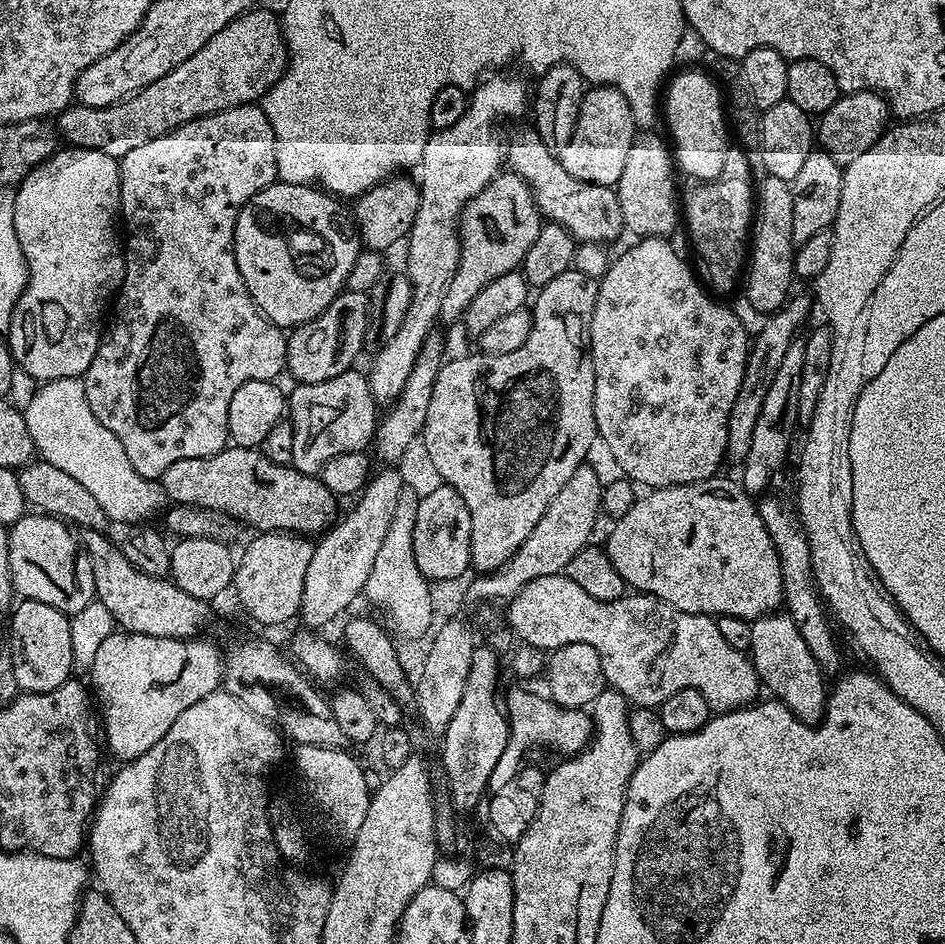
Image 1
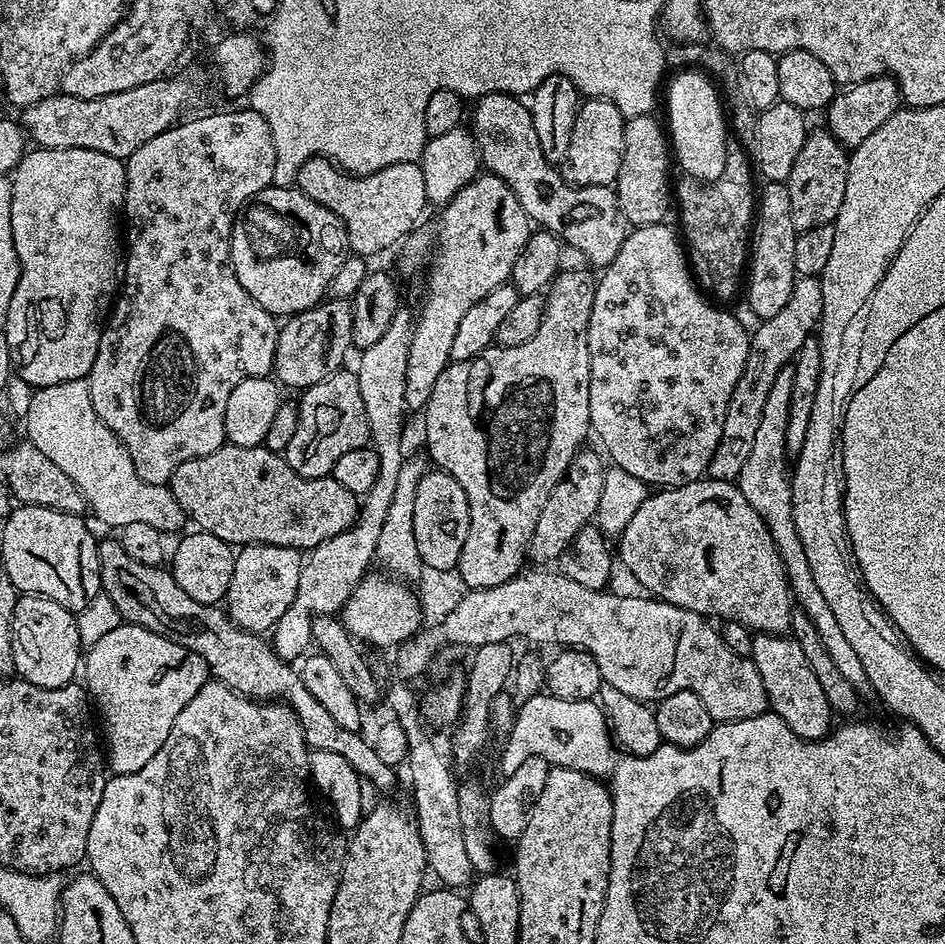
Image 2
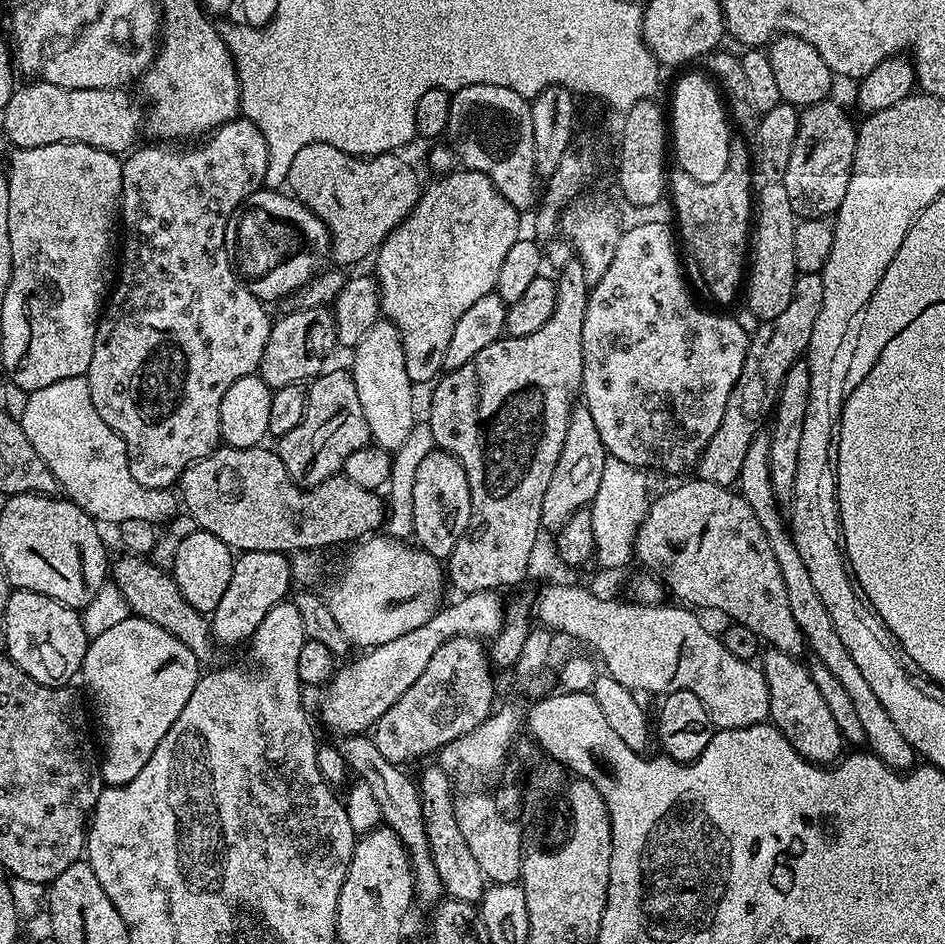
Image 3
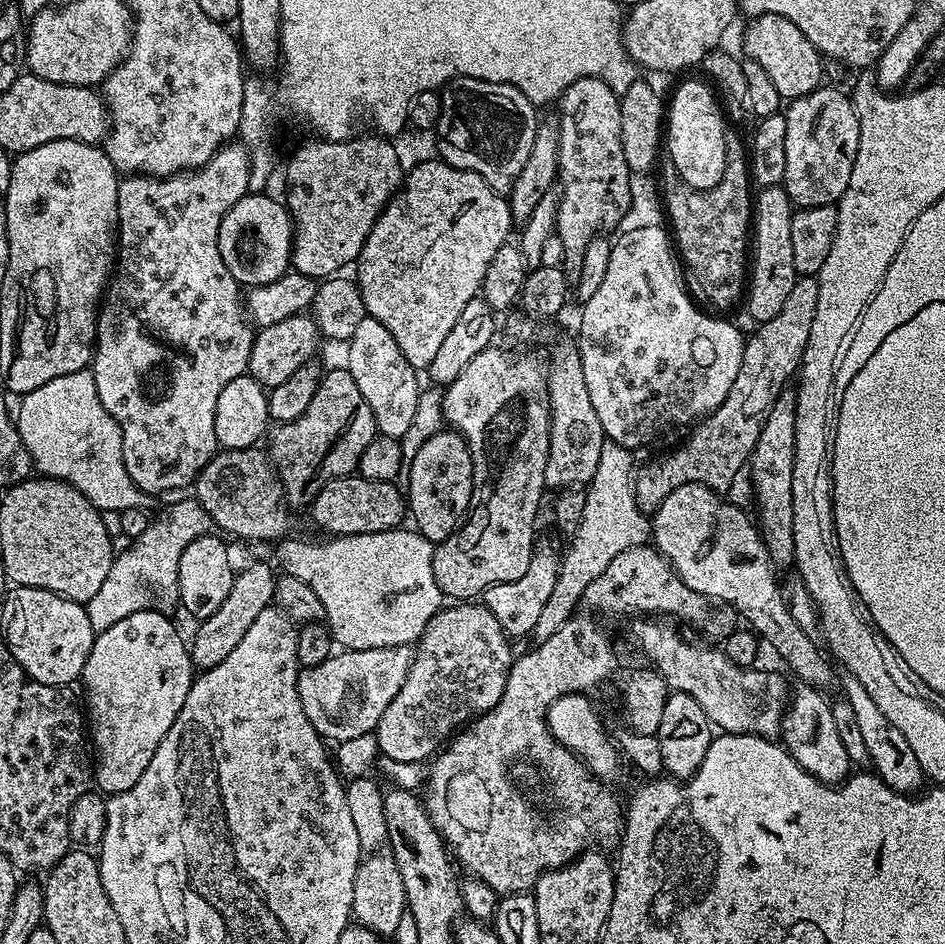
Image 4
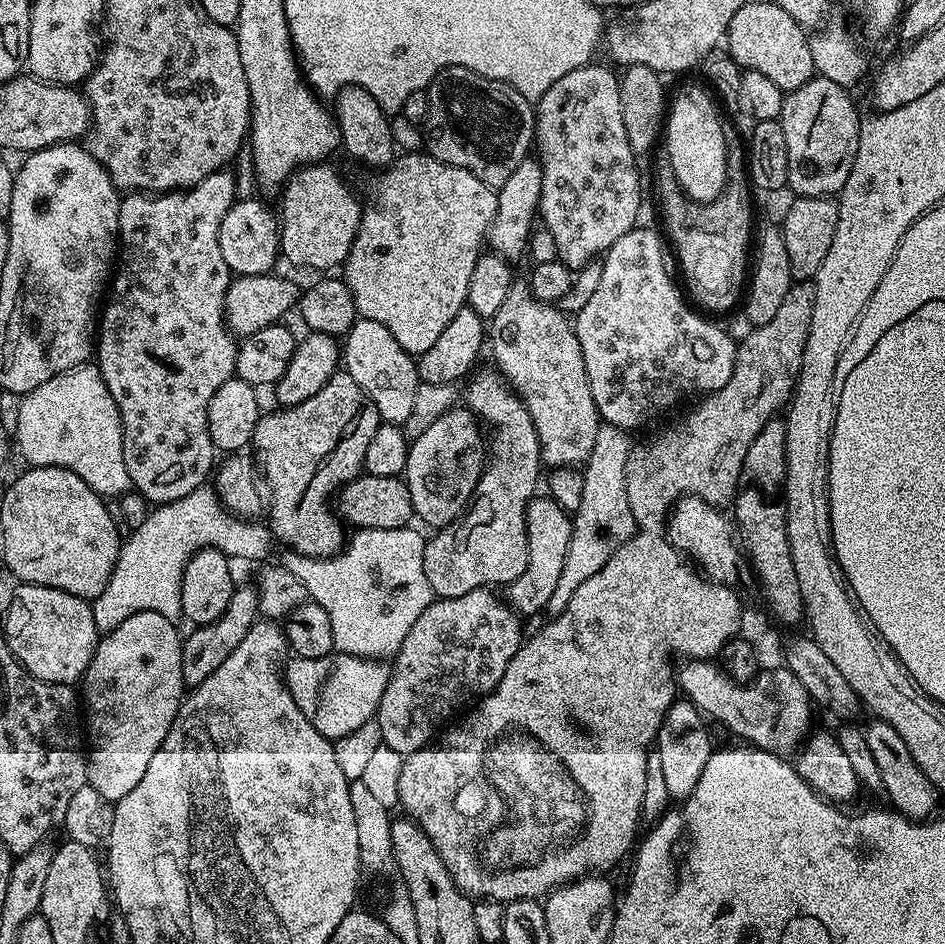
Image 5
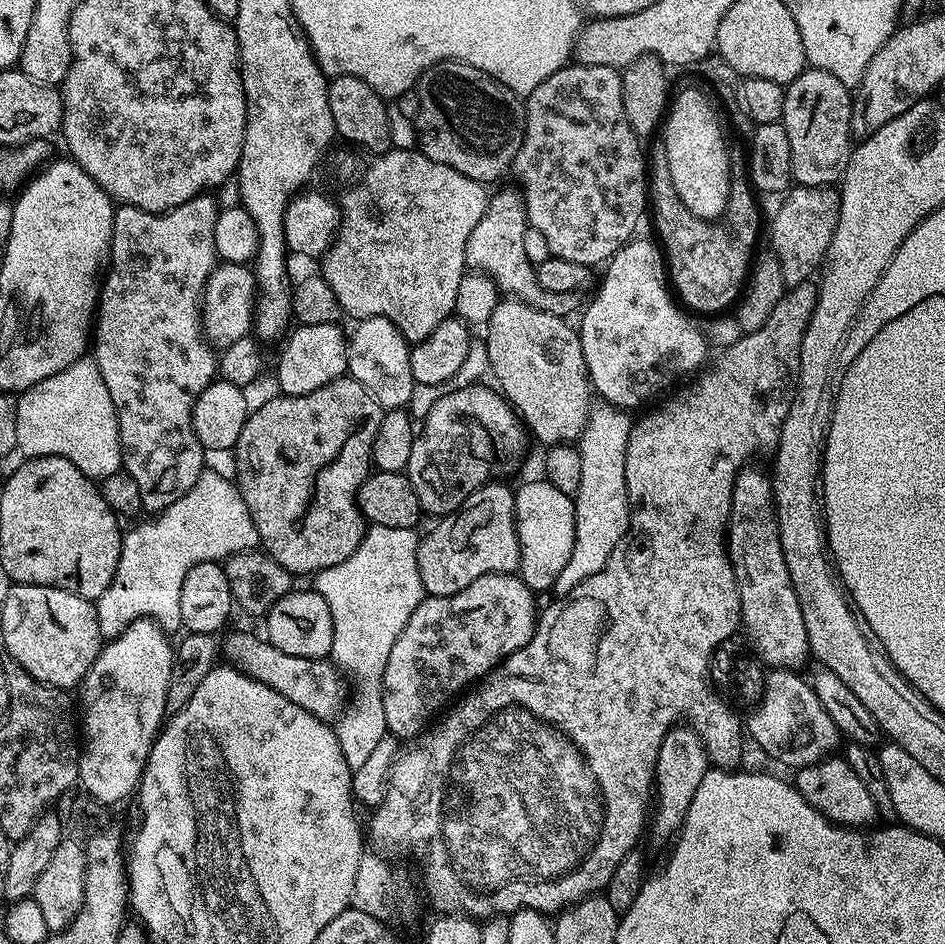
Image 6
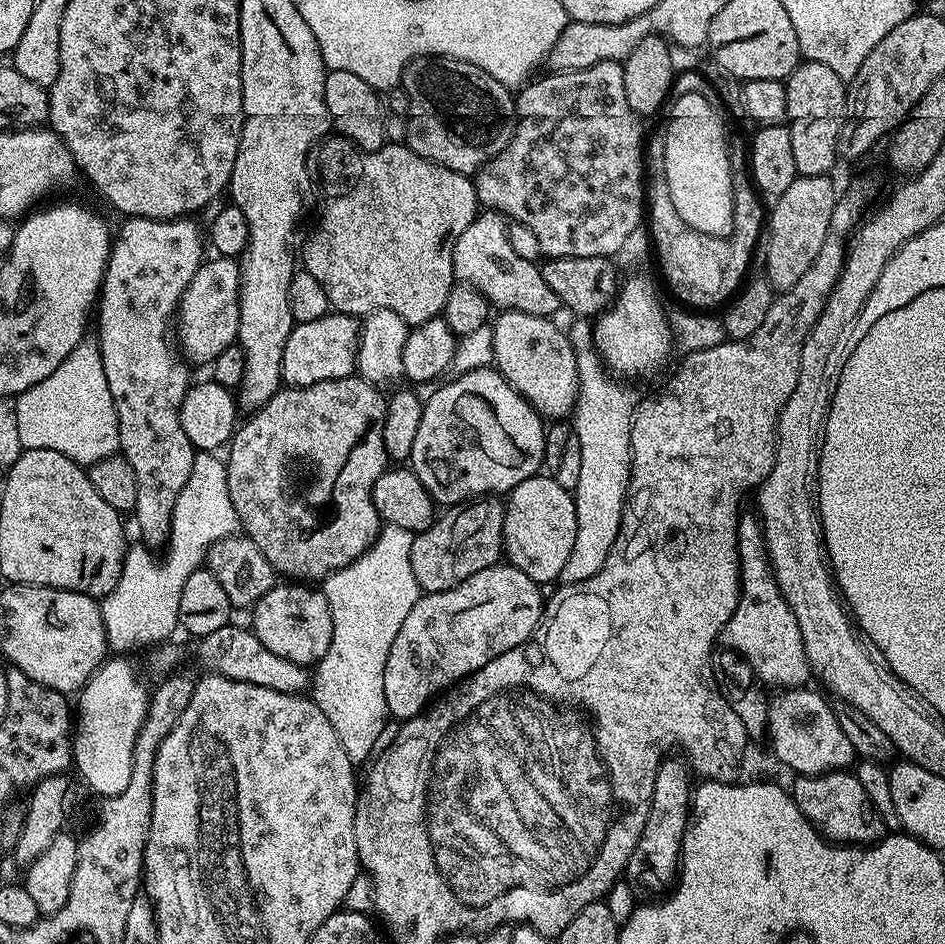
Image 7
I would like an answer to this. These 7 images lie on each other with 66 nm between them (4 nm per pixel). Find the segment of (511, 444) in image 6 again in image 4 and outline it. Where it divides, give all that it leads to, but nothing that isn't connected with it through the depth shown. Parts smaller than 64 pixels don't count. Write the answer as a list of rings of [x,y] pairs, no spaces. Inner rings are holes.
[[[455,430],[435,432],[414,454],[407,465],[408,488],[406,508],[414,528],[434,545],[441,544],[451,532],[456,531],[465,519],[474,500],[472,487],[472,455],[460,433]]]

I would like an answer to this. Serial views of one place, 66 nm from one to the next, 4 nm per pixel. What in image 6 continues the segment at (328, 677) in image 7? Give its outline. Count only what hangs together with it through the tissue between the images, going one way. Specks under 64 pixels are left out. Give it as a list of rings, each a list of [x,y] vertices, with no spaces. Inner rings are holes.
[[[371,525],[366,531],[363,536],[362,542],[358,546],[358,550],[354,550],[353,554],[350,554],[350,557],[346,558],[346,562],[338,562],[338,566],[330,566],[326,570],[322,570],[321,572],[315,573],[314,581],[316,580],[316,584],[314,584],[314,591],[318,594],[322,594],[322,598],[326,598],[326,606],[330,606],[330,618],[332,619],[332,650],[330,653],[330,659],[333,664],[336,665],[337,668],[340,669],[341,673],[346,674],[347,679],[350,681],[352,679],[352,684],[356,689],[351,689],[350,692],[350,699],[347,701],[346,707],[339,713],[338,719],[335,721],[334,724],[334,731],[336,733],[336,737],[338,738],[338,746],[342,746],[342,758],[346,758],[346,766],[355,770],[356,768],[363,766],[365,761],[368,761],[369,755],[373,753],[373,749],[379,741],[381,741],[382,736],[389,733],[388,727],[386,726],[386,710],[382,710],[382,698],[384,697],[384,671],[386,670],[386,662],[390,658],[390,649],[394,647],[394,642],[398,642],[398,634],[402,634],[402,626],[406,626],[406,622],[410,622],[410,614],[414,614],[414,610],[423,602],[425,598],[425,591],[424,587],[422,586],[422,578],[418,574],[418,562],[417,562],[417,546],[419,544],[419,533],[413,528],[404,528],[404,527],[392,527],[392,526],[378,526],[378,525]]]

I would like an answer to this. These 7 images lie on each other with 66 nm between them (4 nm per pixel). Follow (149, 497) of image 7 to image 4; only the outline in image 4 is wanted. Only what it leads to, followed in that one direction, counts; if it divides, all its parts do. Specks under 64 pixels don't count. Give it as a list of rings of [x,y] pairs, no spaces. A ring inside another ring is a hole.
[[[229,142],[212,155],[210,162],[204,167],[191,172],[178,172],[174,176],[142,176],[128,174],[118,183],[118,255],[110,283],[102,297],[96,317],[96,347],[90,371],[94,374],[94,386],[98,386],[98,398],[102,406],[118,422],[122,434],[122,458],[126,462],[126,474],[143,492],[176,492],[193,483],[206,465],[212,461],[218,451],[214,434],[214,406],[218,406],[218,394],[222,394],[222,386],[234,378],[245,375],[250,360],[250,346],[254,328],[246,319],[246,304],[242,299],[241,285],[226,270],[226,262],[222,262],[222,254],[218,250],[218,226],[222,218],[242,197],[249,195],[248,183],[252,157],[243,143]]]

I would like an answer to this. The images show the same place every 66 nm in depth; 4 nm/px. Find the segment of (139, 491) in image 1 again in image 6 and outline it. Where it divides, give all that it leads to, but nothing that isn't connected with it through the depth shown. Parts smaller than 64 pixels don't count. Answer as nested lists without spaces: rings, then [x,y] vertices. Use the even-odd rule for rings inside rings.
[[[81,358],[58,374],[19,393],[17,399],[17,444],[21,457],[57,456],[74,462],[93,482],[121,471],[120,427],[116,407],[102,382],[95,359]]]

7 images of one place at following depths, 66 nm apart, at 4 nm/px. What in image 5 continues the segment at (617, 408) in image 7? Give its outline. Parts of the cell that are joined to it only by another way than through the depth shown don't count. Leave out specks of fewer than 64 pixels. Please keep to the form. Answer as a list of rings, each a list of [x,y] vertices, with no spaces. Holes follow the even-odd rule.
[[[604,424],[598,430],[593,449],[587,463],[583,465],[584,485],[582,486],[582,506],[571,517],[572,537],[566,560],[557,587],[548,600],[545,609],[549,615],[556,615],[570,602],[574,591],[593,574],[598,574],[612,555],[633,536],[637,530],[630,502],[626,498],[626,458],[630,458],[634,447],[628,441],[629,433],[613,424]]]

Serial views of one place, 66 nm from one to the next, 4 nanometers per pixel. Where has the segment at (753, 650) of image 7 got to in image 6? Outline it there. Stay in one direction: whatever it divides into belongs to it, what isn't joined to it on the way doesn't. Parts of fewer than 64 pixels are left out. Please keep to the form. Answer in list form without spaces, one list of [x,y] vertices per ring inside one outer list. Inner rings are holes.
[[[752,467],[741,468],[736,476],[726,529],[728,560],[736,575],[740,595],[740,623],[743,631],[752,632],[751,647],[769,669],[800,670],[800,667],[810,660],[806,618],[802,618],[802,606],[798,603],[798,594],[794,594],[794,582],[790,582],[790,570],[786,570],[786,554],[782,554],[776,503],[772,497],[772,477],[767,471]]]

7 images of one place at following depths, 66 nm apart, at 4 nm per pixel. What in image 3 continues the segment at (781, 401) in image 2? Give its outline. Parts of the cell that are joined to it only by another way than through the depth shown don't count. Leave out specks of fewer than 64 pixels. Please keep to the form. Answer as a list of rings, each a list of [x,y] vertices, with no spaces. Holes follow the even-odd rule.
[[[758,434],[754,442],[750,442],[750,450],[746,450],[746,462],[742,462],[742,470],[738,481],[740,497],[754,510],[754,518],[758,518],[758,526],[766,530],[766,542],[770,542],[770,550],[774,550],[774,558],[778,558],[778,570],[782,570],[782,582],[785,583],[786,598],[789,599],[790,610],[793,611],[794,620],[802,630],[807,647],[813,650],[813,657],[826,664],[826,668],[832,671],[834,678],[845,687],[846,694],[853,700],[855,710],[863,732],[896,732],[896,736],[902,736],[898,726],[890,719],[890,714],[882,708],[882,702],[875,697],[870,682],[866,681],[854,658],[846,651],[841,638],[838,636],[834,624],[830,621],[830,614],[826,611],[818,590],[811,583],[810,574],[802,563],[802,557],[798,555],[798,546],[794,546],[794,538],[789,521],[782,513],[782,505],[776,501],[774,486],[770,482],[770,442],[767,435]]]

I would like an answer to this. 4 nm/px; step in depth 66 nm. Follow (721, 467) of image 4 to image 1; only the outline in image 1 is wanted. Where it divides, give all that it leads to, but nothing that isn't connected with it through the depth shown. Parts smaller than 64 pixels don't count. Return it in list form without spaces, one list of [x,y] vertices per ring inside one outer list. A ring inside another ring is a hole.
[[[793,295],[784,307],[769,315],[766,326],[755,333],[748,350],[748,361],[746,370],[742,374],[742,386],[738,390],[738,398],[734,398],[734,410],[730,410],[730,422],[728,423],[728,451],[726,453],[729,461],[743,462],[746,454],[750,454],[750,438],[754,438],[754,425],[758,422],[758,414],[762,410],[762,401],[766,399],[766,390],[770,390],[770,381],[774,373],[778,371],[778,365],[786,350],[790,350],[790,342],[798,338],[796,332],[800,324],[804,324],[814,312],[814,304],[811,299],[804,296]],[[809,300],[809,301],[808,301]]]

